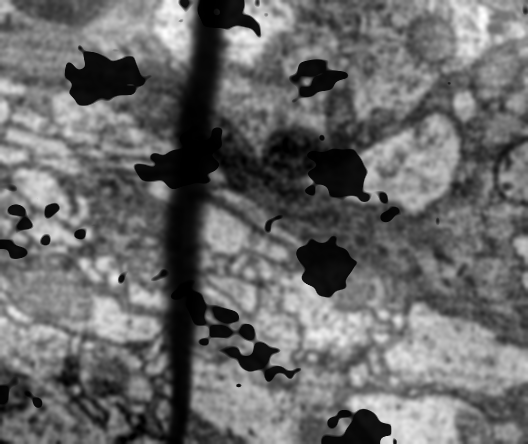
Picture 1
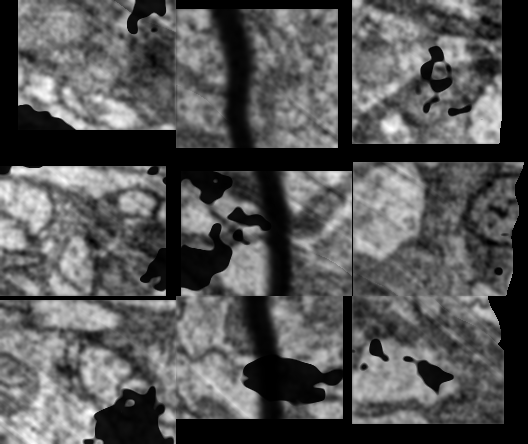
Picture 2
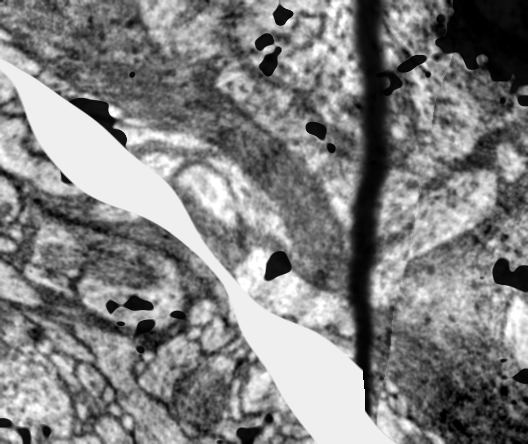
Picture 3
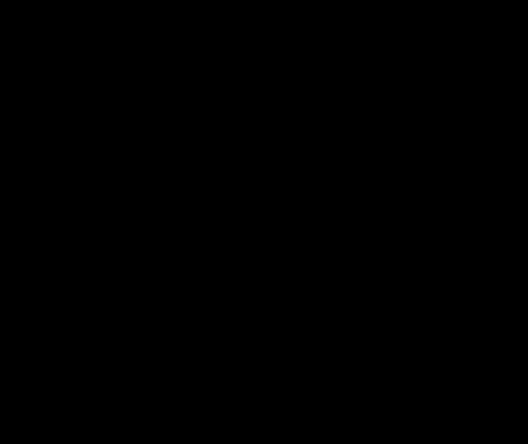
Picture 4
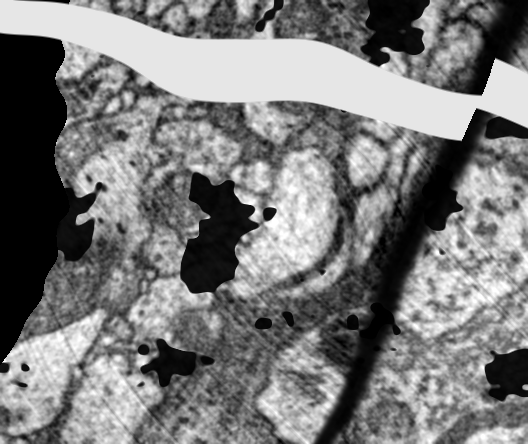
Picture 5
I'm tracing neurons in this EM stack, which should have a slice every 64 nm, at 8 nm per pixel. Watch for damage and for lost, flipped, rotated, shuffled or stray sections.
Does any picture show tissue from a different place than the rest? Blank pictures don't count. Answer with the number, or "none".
none

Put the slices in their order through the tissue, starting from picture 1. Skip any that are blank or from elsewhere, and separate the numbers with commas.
1, 5, 2, 3

